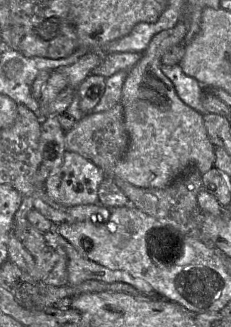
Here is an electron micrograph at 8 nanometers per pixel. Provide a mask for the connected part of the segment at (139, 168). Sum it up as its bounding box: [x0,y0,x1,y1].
[111,19,215,189]

